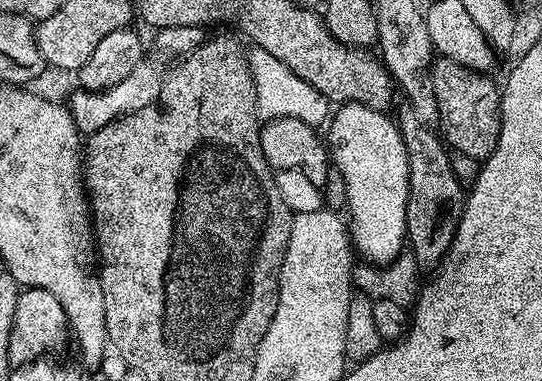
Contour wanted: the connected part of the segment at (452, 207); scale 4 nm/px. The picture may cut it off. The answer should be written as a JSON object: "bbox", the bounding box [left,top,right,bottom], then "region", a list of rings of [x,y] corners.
{"bbox":[396,104,464,271],"region":[[[405,104],[399,105],[398,114],[396,113],[396,121],[398,123],[398,130],[402,134],[402,139],[404,140],[404,148],[406,149],[406,155],[408,156],[408,204],[406,205],[406,242],[408,243],[409,249],[410,246],[414,251],[412,251],[412,257],[417,262],[417,265],[421,267],[423,271],[430,270],[433,271],[435,267],[441,263],[443,256],[448,252],[448,248],[452,244],[454,239],[454,233],[458,227],[458,221],[462,215],[462,203],[464,201],[464,188],[463,185],[459,182],[457,176],[454,172],[454,165],[452,163],[451,155],[447,150],[447,147],[443,144],[443,141],[439,138],[439,135],[435,133],[431,127],[428,127],[424,124],[424,120],[420,120],[420,116],[416,116],[416,112],[412,112],[412,108]]]}

